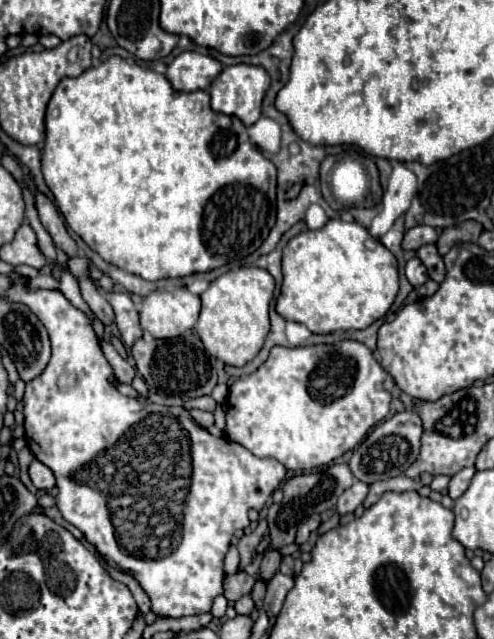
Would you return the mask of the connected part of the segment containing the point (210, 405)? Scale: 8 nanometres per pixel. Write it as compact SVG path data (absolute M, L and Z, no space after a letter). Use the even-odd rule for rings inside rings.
M206 395L206 397L198 397L198 399L190 399L184 401L184 409L204 409L204 411L214 411L216 409L216 401Z

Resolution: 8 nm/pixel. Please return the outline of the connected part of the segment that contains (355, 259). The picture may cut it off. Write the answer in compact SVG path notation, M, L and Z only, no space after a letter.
M330 219L322 229L302 231L288 241L282 257L284 283L276 301L276 311L288 319L306 325L312 333L334 333L364 329L384 317L398 293L398 264L394 255L374 239L366 227L356 221Z

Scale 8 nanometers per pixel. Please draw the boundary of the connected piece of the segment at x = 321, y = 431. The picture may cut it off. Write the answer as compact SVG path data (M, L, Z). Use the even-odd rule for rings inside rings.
M352 339L332 345L274 347L270 359L266 359L254 375L240 377L232 383L224 405L228 425L226 433L230 441L246 447L260 459L278 459L294 473L310 471L336 461L362 443L368 429L388 415L394 385L394 377L376 361L374 353L364 343Z

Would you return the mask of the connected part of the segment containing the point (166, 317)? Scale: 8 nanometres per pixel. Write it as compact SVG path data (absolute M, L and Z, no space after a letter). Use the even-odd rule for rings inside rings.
M186 287L176 291L154 291L142 301L140 325L156 339L172 339L196 325L200 297Z

